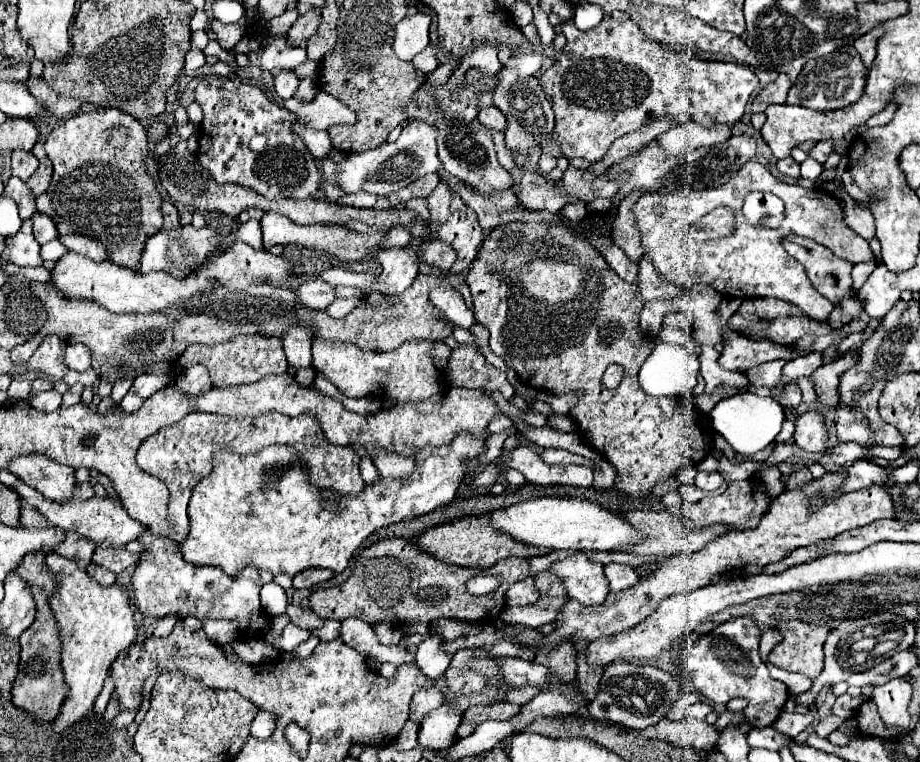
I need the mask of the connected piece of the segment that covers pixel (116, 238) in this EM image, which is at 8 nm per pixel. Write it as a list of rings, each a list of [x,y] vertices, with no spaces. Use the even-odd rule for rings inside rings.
[[[109,108],[109,110],[97,110],[97,112],[85,112],[77,114],[65,124],[57,126],[49,138],[45,148],[49,160],[53,162],[53,180],[45,194],[37,198],[37,210],[53,218],[57,224],[59,234],[83,234],[101,240],[101,244],[107,246],[109,258],[113,264],[137,270],[139,256],[143,252],[143,244],[147,238],[157,234],[161,230],[163,218],[161,218],[161,194],[155,188],[155,182],[145,172],[145,154],[147,154],[147,130],[141,126],[139,120],[133,116]],[[113,128],[125,128],[127,140],[125,146],[113,148],[111,146],[111,130]]]

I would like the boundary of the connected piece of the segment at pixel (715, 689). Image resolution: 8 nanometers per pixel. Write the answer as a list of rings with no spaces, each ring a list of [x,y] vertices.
[[[731,618],[699,636],[697,642],[681,650],[679,656],[683,672],[707,700],[727,704],[733,698],[745,698],[749,702],[743,710],[745,722],[753,728],[767,728],[773,726],[783,712],[783,706],[789,700],[789,690],[783,682],[769,676],[769,670],[759,656],[759,638],[761,630],[751,618]]]

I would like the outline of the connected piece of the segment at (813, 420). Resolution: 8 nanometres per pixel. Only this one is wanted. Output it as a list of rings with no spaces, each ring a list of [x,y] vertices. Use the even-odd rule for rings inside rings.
[[[809,410],[801,414],[795,422],[795,444],[809,452],[827,452],[827,426],[825,416],[817,410]]]

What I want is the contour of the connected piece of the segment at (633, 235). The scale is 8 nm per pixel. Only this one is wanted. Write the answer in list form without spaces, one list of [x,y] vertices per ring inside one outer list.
[[[633,192],[633,194],[629,194],[627,200],[621,202],[621,208],[613,222],[611,233],[613,244],[617,244],[625,254],[629,254],[629,260],[641,260],[641,256],[643,256],[641,233],[636,225],[633,210],[631,210],[637,196],[639,194]]]

